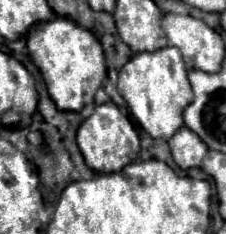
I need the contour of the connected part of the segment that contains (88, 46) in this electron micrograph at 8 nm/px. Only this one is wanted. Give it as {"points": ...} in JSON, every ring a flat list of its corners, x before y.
{"points":[[56,16,48,22,36,22,28,30,28,52,32,62,40,68,48,94,52,96,58,110,80,112,86,100,94,100,96,90,106,78,106,62,100,40,70,18]]}

